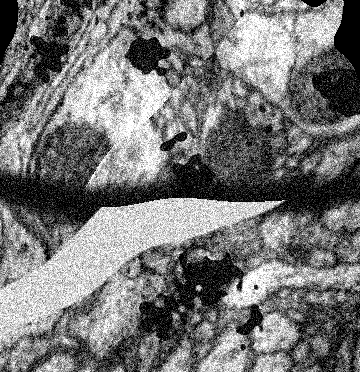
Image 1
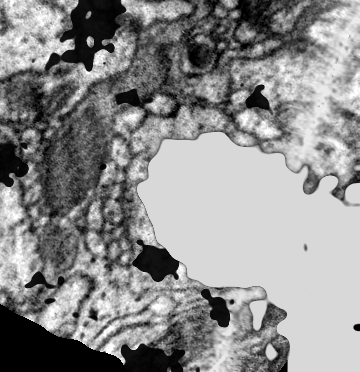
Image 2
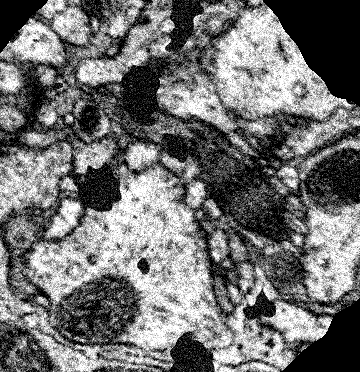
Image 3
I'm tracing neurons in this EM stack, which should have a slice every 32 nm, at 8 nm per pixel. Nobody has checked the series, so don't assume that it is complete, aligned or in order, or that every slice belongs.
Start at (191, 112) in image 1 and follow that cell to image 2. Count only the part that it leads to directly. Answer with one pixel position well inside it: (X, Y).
(96, 221)

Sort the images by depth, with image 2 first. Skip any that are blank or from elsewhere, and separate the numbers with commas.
2, 3, 1

